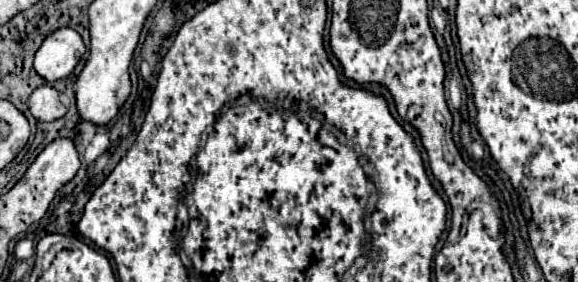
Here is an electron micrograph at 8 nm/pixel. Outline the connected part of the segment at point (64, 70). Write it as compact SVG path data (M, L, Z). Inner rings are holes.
M64 27L50 33L42 41L34 55L34 69L48 83L54 83L62 77L68 77L84 53L86 47L82 37L74 29Z

